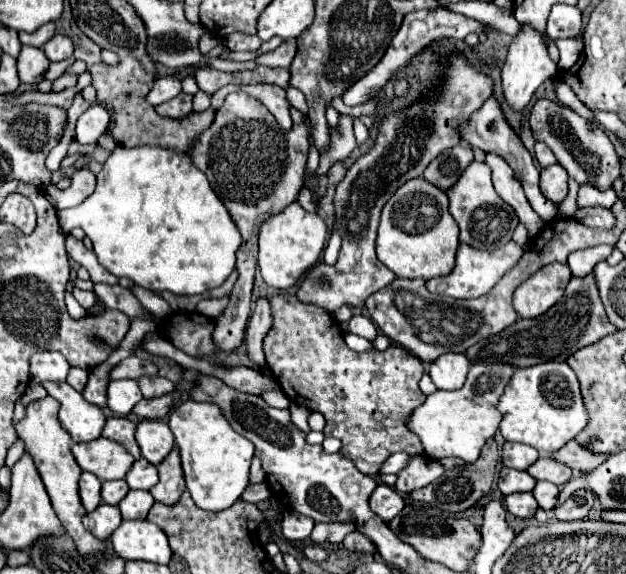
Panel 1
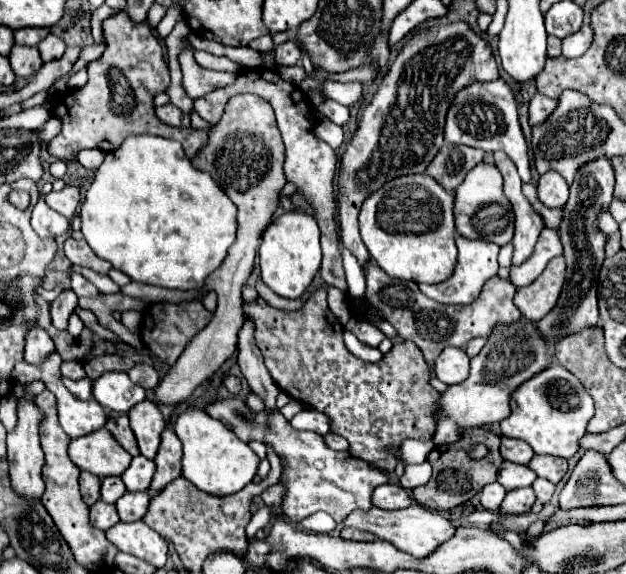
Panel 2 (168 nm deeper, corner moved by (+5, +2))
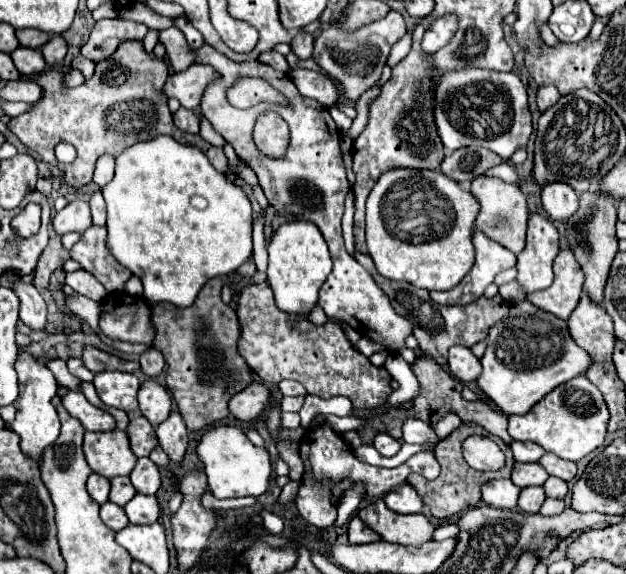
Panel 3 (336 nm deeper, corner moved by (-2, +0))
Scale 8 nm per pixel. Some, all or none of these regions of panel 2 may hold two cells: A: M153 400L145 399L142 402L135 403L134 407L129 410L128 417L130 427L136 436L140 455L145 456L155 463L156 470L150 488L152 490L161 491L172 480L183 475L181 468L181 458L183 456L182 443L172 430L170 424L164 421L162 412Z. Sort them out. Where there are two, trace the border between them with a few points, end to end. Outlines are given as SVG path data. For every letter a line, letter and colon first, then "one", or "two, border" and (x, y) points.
A: two, border (167, 424), (161, 431), (159, 446), (153, 460)

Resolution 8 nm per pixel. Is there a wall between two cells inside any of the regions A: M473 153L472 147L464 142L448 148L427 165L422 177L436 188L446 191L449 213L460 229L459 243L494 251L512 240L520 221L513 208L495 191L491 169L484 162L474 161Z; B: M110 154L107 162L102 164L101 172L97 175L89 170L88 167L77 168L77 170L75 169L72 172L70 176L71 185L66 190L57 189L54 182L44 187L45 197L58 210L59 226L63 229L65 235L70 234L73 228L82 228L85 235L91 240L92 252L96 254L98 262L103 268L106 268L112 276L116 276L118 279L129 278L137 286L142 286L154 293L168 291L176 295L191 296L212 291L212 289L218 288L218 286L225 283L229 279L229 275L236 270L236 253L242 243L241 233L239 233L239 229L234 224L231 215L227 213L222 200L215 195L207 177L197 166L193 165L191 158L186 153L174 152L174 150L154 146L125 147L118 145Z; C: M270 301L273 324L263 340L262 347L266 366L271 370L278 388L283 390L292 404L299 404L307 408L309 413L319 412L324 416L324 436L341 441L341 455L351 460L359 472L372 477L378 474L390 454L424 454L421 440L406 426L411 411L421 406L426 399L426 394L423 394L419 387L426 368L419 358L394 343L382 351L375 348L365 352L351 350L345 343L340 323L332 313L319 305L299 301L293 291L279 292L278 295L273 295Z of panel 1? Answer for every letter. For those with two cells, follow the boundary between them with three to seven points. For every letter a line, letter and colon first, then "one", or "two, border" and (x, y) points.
A: two, border (473, 161), (466, 166), (454, 183), (445, 190)
B: two, border (96, 175), (94, 189), (85, 199), (74, 206), (58, 210)
C: one

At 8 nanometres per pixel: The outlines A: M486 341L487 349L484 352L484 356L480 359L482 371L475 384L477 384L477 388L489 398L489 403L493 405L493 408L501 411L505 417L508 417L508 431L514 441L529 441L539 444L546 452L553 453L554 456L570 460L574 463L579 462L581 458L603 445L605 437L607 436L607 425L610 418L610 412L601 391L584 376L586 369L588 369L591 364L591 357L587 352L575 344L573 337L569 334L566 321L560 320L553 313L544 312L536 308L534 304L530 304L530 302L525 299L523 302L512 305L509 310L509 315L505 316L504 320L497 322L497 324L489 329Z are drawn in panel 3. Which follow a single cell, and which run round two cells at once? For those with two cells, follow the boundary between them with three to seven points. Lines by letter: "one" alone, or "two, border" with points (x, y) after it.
A: two, border (583, 375), (579, 374), (567, 381), (558, 383), (522, 415), (511, 414), (507, 416)

